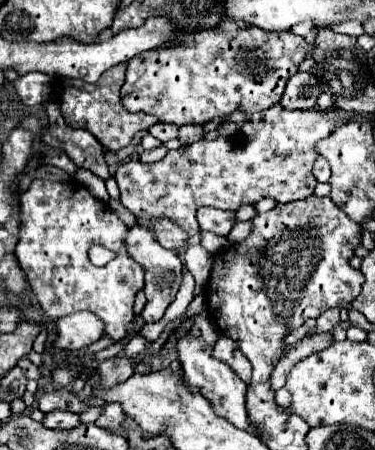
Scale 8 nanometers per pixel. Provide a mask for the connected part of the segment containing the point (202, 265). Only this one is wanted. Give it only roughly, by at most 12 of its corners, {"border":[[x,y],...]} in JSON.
{"border":[[187,249],[185,267],[195,277],[194,296],[206,288],[213,255]]}

